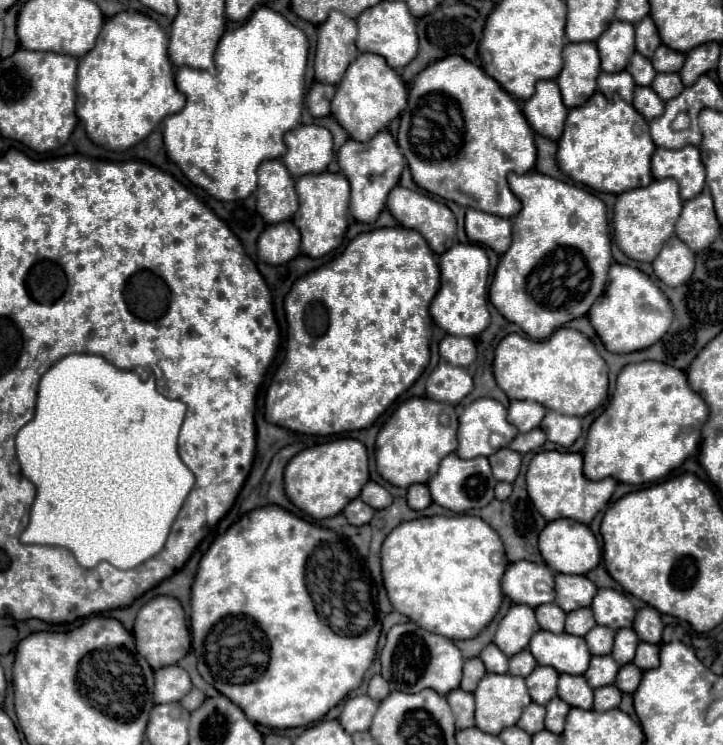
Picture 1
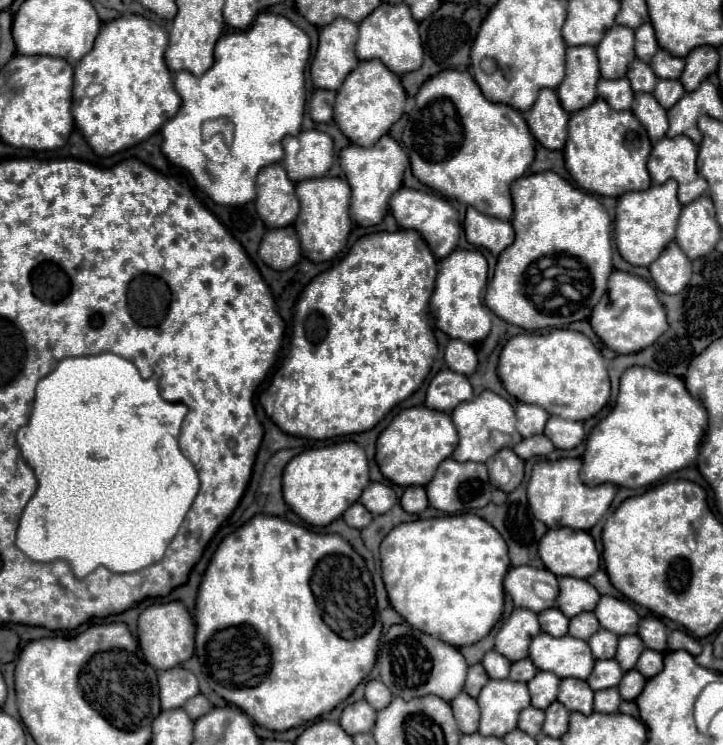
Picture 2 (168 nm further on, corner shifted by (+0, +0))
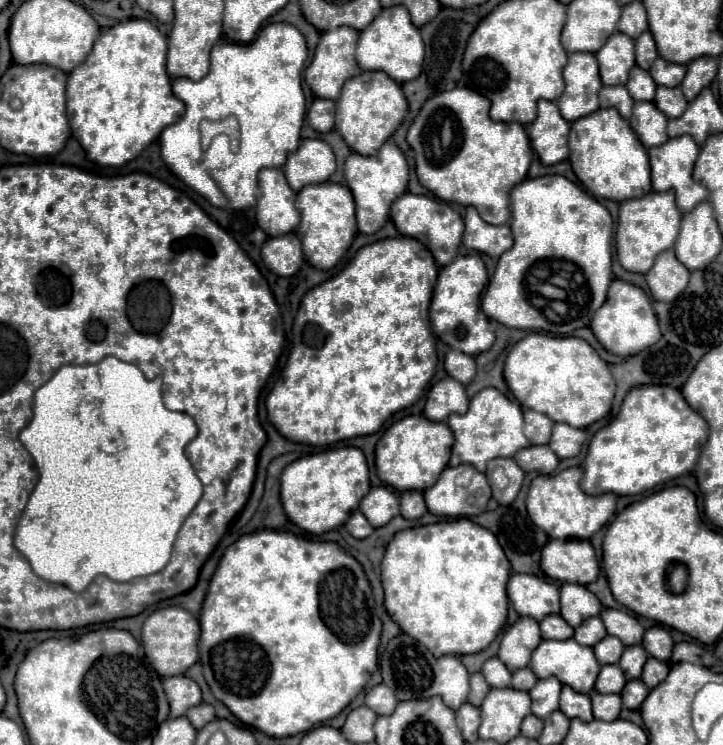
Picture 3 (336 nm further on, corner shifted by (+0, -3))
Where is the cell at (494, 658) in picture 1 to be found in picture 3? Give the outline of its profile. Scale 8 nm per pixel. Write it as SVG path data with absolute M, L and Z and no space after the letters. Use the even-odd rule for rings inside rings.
M489 658L483 664L481 672L483 672L485 680L489 682L489 686L493 686L493 688L507 688L511 684L511 672L499 658Z

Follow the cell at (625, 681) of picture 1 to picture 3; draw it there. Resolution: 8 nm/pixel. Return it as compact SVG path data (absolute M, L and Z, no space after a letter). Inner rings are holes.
M629 680L621 692L621 698L623 698L623 706L629 708L629 710L637 710L641 706L641 702L647 698L647 692L649 688L639 680Z

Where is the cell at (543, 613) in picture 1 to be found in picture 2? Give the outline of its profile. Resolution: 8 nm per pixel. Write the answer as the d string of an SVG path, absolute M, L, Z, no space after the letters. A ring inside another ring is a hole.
M553 607L553 609L539 613L539 625L541 625L541 631L545 631L553 637L563 637L563 635L567 635L569 619L557 607Z

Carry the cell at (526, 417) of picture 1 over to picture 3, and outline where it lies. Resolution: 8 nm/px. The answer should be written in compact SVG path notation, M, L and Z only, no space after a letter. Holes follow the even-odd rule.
M529 408L523 410L523 418L525 418L525 436L531 440L531 444L547 444L551 438L553 420Z

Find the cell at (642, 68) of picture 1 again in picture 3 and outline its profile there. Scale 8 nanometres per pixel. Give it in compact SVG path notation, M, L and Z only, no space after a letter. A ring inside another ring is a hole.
M639 66L631 70L631 76L625 86L631 92L633 100L647 100L647 102L653 100L655 90L657 90L657 84L651 80L651 74Z

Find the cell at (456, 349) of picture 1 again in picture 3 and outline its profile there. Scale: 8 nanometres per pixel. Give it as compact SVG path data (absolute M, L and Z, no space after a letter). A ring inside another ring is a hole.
M449 350L445 356L445 370L453 380L469 384L475 376L475 358L459 350Z

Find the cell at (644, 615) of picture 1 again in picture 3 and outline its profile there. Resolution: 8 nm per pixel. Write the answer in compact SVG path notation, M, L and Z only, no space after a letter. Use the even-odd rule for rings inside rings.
M653 626L645 632L643 636L643 648L653 656L653 658L659 658L663 662L667 662L671 658L671 648L673 648L673 638L669 636L667 630L659 628L659 626Z

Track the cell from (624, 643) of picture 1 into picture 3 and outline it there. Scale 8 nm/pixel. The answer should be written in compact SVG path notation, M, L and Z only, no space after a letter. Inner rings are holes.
M627 646L621 660L619 660L619 666L625 674L627 680L633 680L633 678L639 678L641 676L641 670L643 670L643 664L647 662L647 652L643 646Z

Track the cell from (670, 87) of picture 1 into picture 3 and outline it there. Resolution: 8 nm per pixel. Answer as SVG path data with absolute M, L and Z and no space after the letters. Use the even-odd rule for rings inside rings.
M659 86L657 94L655 94L655 106L663 114L667 114L667 118L675 118L675 116L683 114L683 108L687 108L687 100L679 86L675 86L675 88Z

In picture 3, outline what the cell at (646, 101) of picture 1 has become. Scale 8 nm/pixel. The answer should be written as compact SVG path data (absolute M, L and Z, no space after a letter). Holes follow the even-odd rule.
M635 102L633 116L629 120L631 128L635 128L639 140L643 140L645 148L659 146L669 140L667 136L667 116L653 102Z

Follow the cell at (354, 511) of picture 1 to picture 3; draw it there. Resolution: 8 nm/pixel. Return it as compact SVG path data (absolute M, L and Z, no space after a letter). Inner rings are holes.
M359 510L349 516L349 520L345 522L345 528L353 538L367 538L373 532L371 524L367 524L367 518Z

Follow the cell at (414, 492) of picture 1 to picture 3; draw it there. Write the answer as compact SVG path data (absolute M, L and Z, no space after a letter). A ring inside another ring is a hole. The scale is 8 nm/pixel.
M409 490L401 494L401 516L407 520L417 520L427 512L423 494L417 490Z

